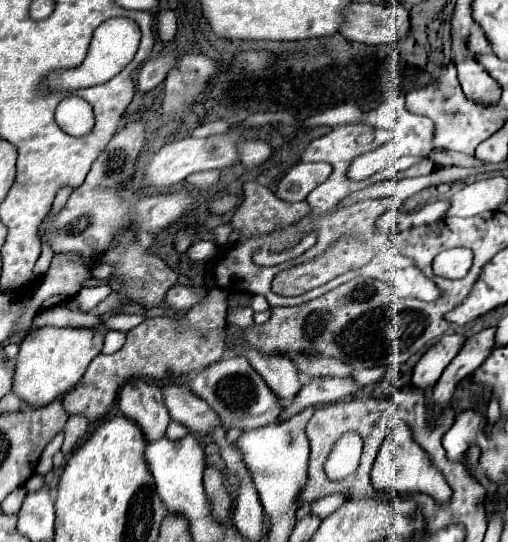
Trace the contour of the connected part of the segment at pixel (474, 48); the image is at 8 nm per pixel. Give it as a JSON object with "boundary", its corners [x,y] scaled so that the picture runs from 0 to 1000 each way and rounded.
{"boundary":[[[931,52],[927,55],[927,66],[923,66],[923,92],[931,100],[963,100],[967,89],[963,89],[963,74],[955,66],[955,59],[947,59],[947,52]]]}

